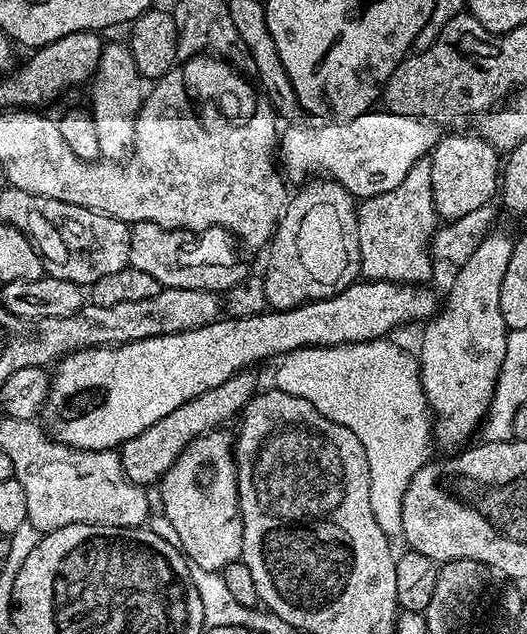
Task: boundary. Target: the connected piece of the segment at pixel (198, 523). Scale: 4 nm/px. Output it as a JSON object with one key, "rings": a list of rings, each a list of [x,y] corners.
{"rings":[[[216,428],[194,438],[177,456],[173,468],[157,483],[159,502],[163,505],[162,517],[173,524],[179,537],[179,549],[187,555],[187,561],[199,572],[222,572],[225,567],[240,561],[243,552],[243,521],[239,511],[239,485],[235,467],[235,447],[232,435],[223,428]]]}

